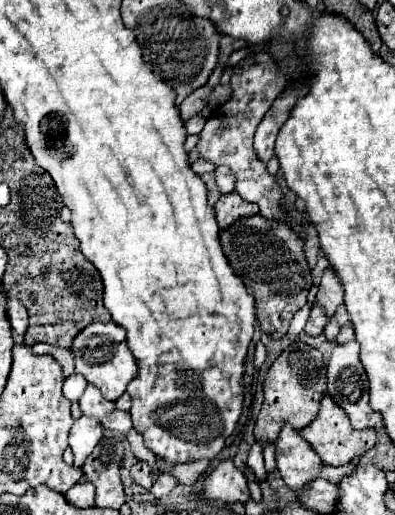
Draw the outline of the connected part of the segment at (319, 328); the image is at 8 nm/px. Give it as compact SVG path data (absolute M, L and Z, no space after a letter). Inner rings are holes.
M314 305L312 311L310 311L310 317L308 317L308 321L306 321L304 331L306 331L308 335L312 335L312 337L318 337L318 335L324 333L326 321L328 321L328 319L326 319L326 315L322 313L322 309L320 309L318 305Z

